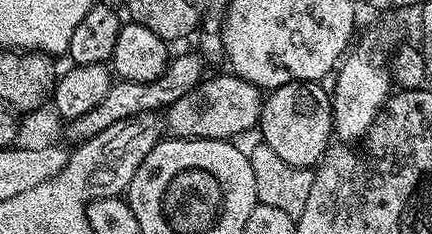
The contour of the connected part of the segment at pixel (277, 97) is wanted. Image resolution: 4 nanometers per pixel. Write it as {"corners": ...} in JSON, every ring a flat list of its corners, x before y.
{"corners":[[296,81,283,83,283,87,268,90,267,96,261,104,261,120,259,122,260,140,271,151,277,152,291,167,313,169,324,158,330,148,329,140,334,140,333,132,333,103,327,99,327,89,321,81]]}

